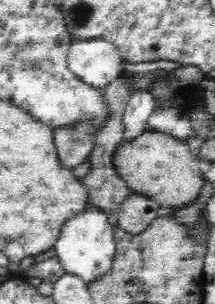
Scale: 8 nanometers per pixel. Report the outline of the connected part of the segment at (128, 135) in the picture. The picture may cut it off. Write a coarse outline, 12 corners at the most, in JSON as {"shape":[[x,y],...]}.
{"shape":[[132,93],[122,114],[123,143],[138,139],[159,98]]}

